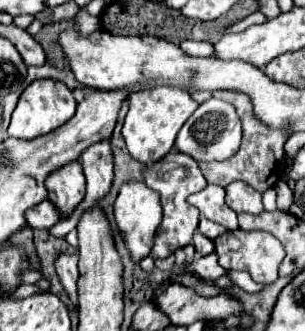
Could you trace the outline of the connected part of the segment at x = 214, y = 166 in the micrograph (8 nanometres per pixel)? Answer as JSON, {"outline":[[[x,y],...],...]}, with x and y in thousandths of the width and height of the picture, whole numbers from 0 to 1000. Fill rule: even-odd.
{"outline":[[[705,275],[698,293],[711,293],[725,305],[751,305],[777,329],[777,347],[784,347],[790,378],[797,378],[797,426],[790,426],[784,456],[764,474],[738,480],[738,486],[705,486],[705,492],[652,492],[666,535],[679,541],[679,553],[705,553],[725,565],[751,559],[757,547],[803,547],[810,559],[823,559],[830,571],[843,571],[856,583],[875,577],[928,529],[928,511],[934,511],[928,438],[941,426],[941,408],[928,396],[895,396],[895,390],[869,384],[856,366],[843,366],[830,353],[830,317],[823,317],[810,287],[764,281],[764,275]]]}

